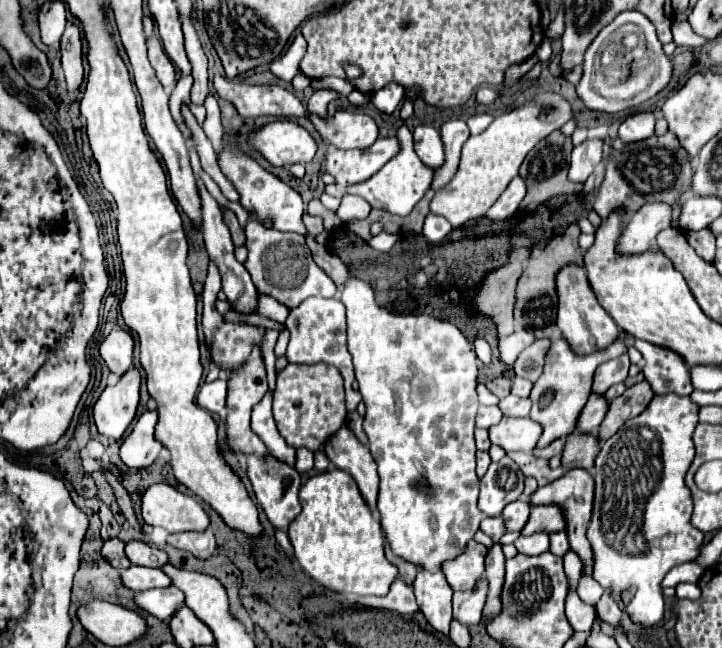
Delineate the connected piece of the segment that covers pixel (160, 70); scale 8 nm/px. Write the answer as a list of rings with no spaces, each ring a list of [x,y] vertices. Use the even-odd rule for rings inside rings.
[[[154,35],[148,39],[148,59],[162,85],[176,85],[176,67],[166,55],[160,39]]]

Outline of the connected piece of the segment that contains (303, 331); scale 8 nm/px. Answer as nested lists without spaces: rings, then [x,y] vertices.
[[[308,297],[300,303],[300,307],[290,309],[286,319],[286,327],[290,329],[290,343],[286,357],[294,363],[332,363],[338,367],[340,375],[344,377],[346,385],[346,409],[356,411],[358,403],[362,401],[360,393],[354,391],[354,369],[352,357],[346,347],[346,313],[344,305],[338,299],[322,299],[322,297]]]

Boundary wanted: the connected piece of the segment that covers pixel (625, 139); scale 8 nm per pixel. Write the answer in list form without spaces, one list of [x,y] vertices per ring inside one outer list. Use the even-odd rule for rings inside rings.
[[[638,113],[622,121],[620,125],[620,139],[622,143],[638,143],[638,139],[648,139],[654,135],[654,113]]]

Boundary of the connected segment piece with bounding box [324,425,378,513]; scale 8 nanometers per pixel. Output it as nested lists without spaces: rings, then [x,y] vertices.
[[[346,425],[346,427],[340,427],[340,431],[332,435],[332,439],[328,439],[328,443],[324,445],[324,453],[338,469],[344,469],[354,477],[362,497],[376,513],[378,473],[376,473],[376,463],[370,455],[370,449],[362,445]]]

